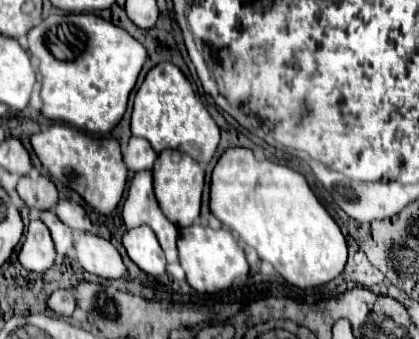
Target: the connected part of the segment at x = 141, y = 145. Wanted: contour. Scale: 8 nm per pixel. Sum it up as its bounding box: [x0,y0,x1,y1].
[124,138,158,172]

